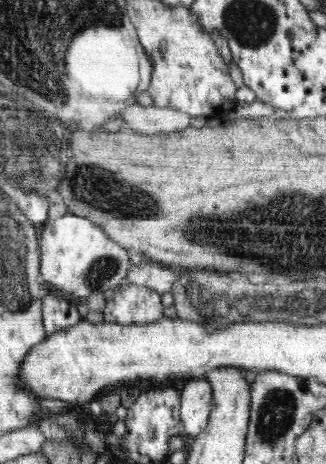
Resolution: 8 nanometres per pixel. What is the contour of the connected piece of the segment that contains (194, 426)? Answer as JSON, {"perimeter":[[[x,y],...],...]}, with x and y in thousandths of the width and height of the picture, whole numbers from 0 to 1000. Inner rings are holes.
{"perimeter":[[[589,819],[552,838],[555,912],[564,938],[589,948],[635,920],[653,869],[650,834],[632,819]]]}

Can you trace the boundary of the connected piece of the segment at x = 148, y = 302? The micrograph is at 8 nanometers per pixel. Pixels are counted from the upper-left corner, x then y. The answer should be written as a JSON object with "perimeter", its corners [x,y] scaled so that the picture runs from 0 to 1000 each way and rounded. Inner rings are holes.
{"perimeter":[[[383,608],[353,623],[344,647],[325,653],[316,668],[316,694],[368,696],[371,700],[436,698],[475,694],[503,685],[503,659],[491,649],[491,634],[429,612]]]}

